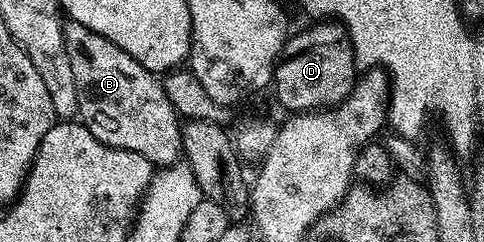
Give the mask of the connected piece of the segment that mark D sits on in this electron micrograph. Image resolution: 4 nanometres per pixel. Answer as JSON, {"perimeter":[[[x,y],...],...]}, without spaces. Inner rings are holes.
{"perimeter":[[[324,18],[319,22],[312,22],[309,28],[300,33],[289,35],[284,42],[283,53],[272,75],[271,91],[276,91],[276,100],[292,114],[310,112],[313,110],[328,110],[340,103],[354,87],[352,68],[357,67],[356,55],[344,25],[331,19]]]}

